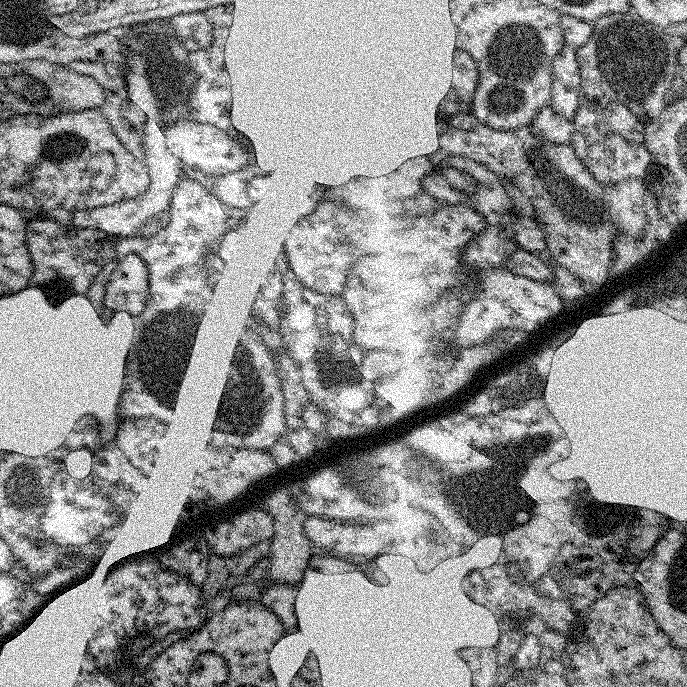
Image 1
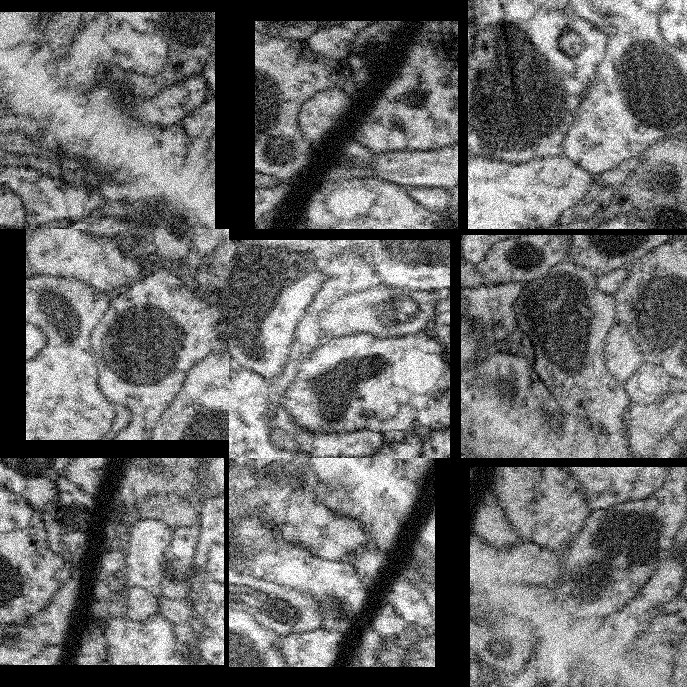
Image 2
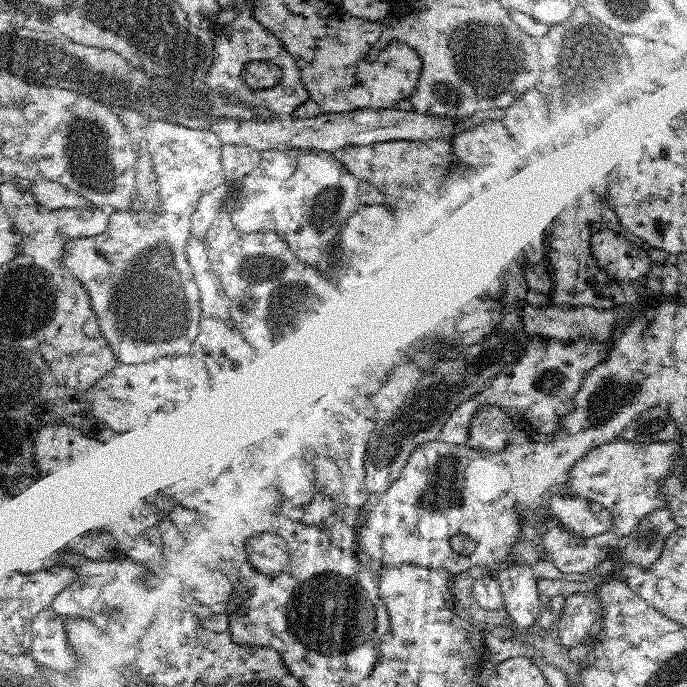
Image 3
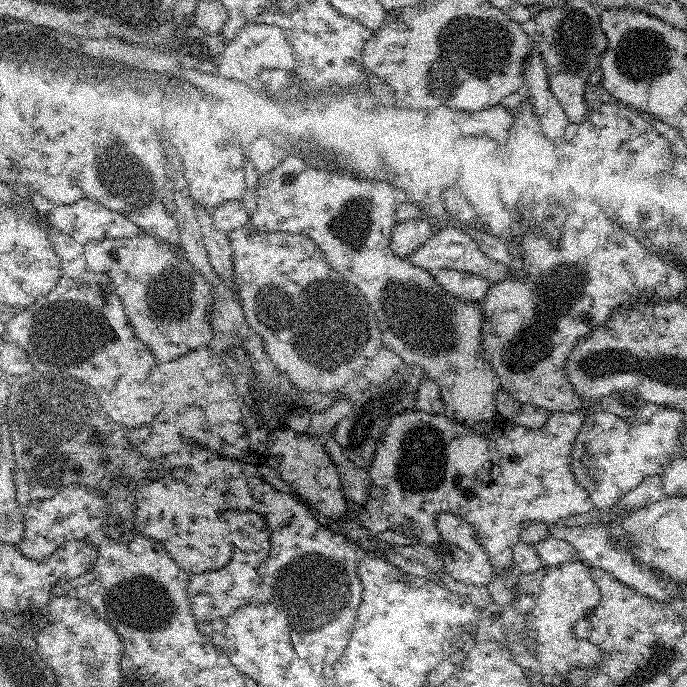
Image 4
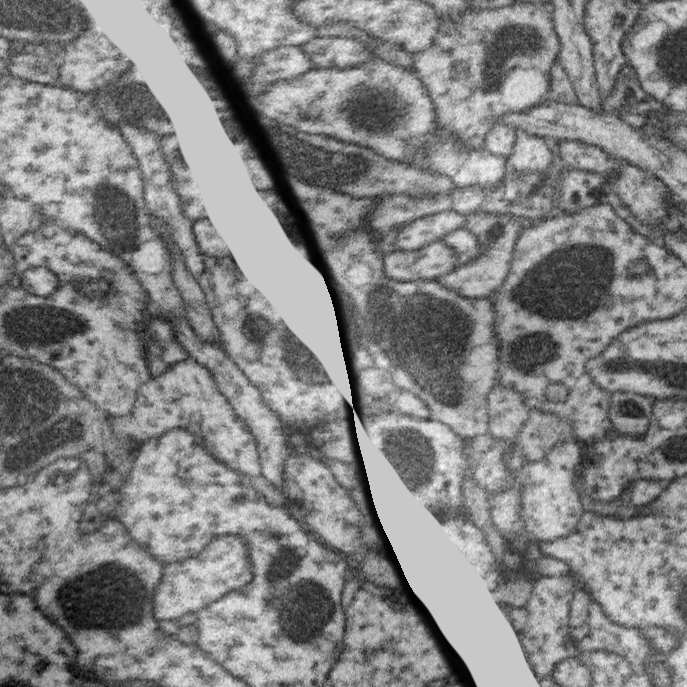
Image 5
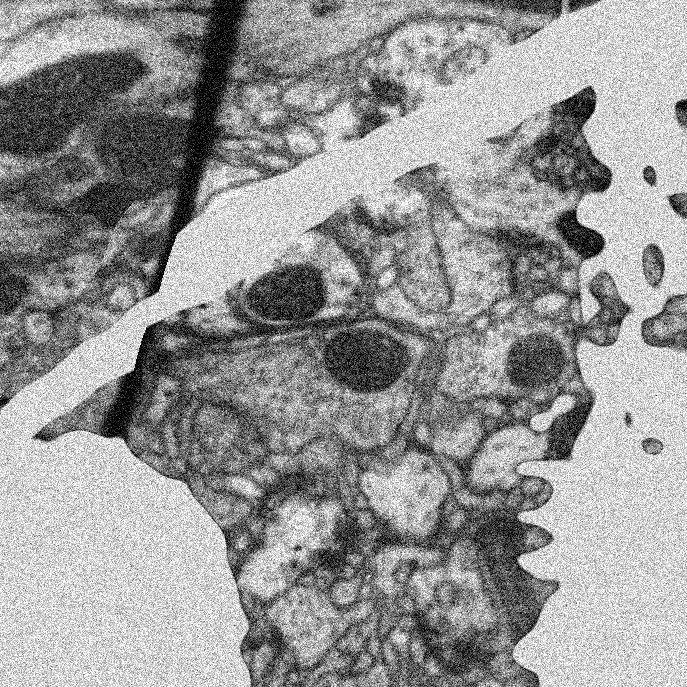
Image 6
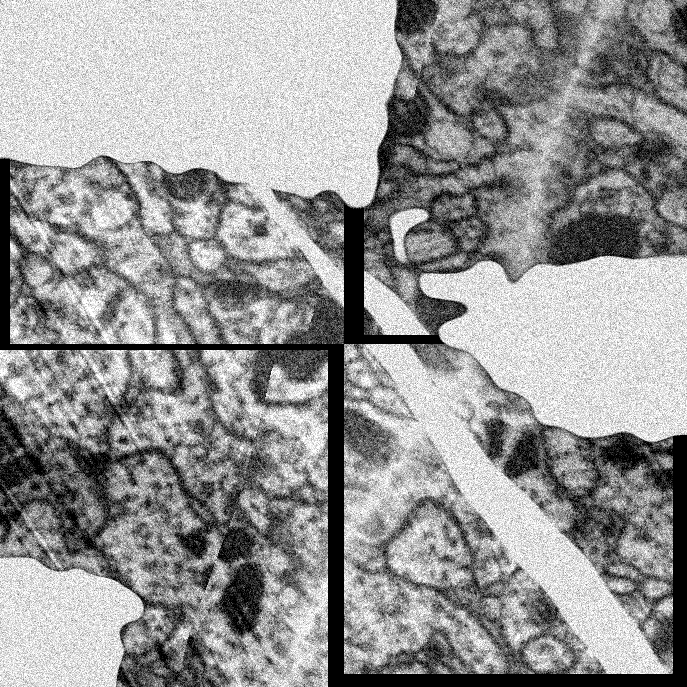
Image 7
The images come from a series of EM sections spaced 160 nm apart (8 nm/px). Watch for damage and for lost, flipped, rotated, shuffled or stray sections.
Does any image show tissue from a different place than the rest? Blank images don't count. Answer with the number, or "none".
6

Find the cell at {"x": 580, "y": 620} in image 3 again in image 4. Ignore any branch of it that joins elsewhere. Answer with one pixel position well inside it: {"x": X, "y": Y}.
{"x": 568, "y": 591}

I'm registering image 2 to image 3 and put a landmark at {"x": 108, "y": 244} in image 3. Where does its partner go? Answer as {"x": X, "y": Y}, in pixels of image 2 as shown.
{"x": 564, "y": 29}

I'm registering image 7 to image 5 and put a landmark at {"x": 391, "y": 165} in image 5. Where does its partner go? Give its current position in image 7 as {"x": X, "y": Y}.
{"x": 410, "y": 153}

